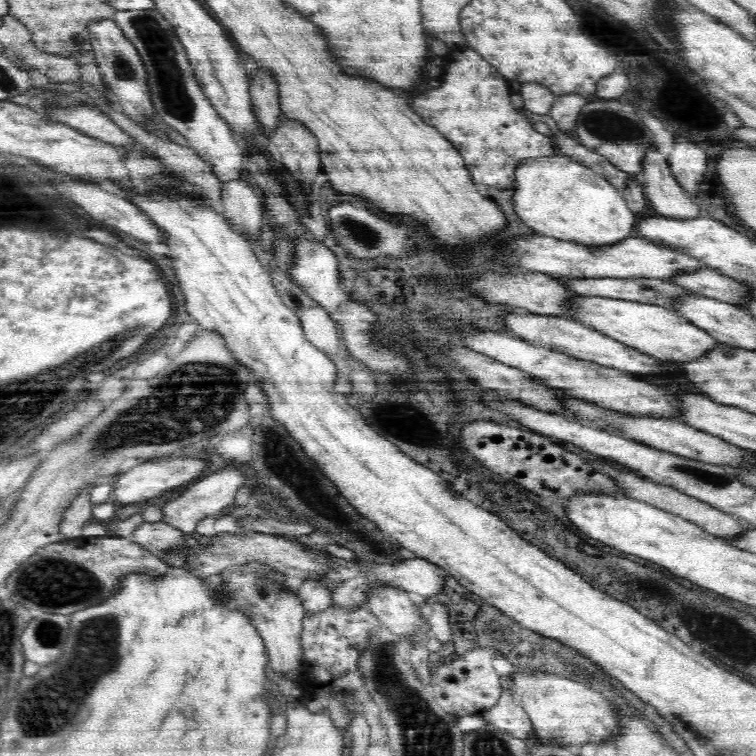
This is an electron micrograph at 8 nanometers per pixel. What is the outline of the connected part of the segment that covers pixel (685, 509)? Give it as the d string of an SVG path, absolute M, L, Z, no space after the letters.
M588 462L589 466L594 467L597 471L601 471L601 474L610 476L617 483L618 487L624 491L626 496L693 522L714 536L734 538L734 536L744 534L747 530L746 528L743 528L738 521L731 518L730 515L725 514L719 509L713 508L711 504L703 503L701 500L695 499L693 496L688 496L687 494L676 490L674 487L652 483L652 481L647 479L638 479L638 476L634 476L634 474L620 472L612 467L612 462Z

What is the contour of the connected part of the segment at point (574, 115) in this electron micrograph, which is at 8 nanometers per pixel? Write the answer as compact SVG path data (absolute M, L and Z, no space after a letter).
M579 94L556 96L550 116L562 134L572 135L577 127L586 99Z

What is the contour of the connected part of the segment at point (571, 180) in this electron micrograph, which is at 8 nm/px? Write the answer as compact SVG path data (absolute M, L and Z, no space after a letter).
M569 156L527 159L518 167L513 206L521 220L537 234L591 248L616 244L634 235L636 218L621 193L601 174Z

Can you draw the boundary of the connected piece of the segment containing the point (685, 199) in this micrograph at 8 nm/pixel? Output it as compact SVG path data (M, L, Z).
M646 152L645 167L635 175L643 184L644 192L660 215L688 220L703 215L694 198L686 196L680 183L674 178L668 159L657 152Z

